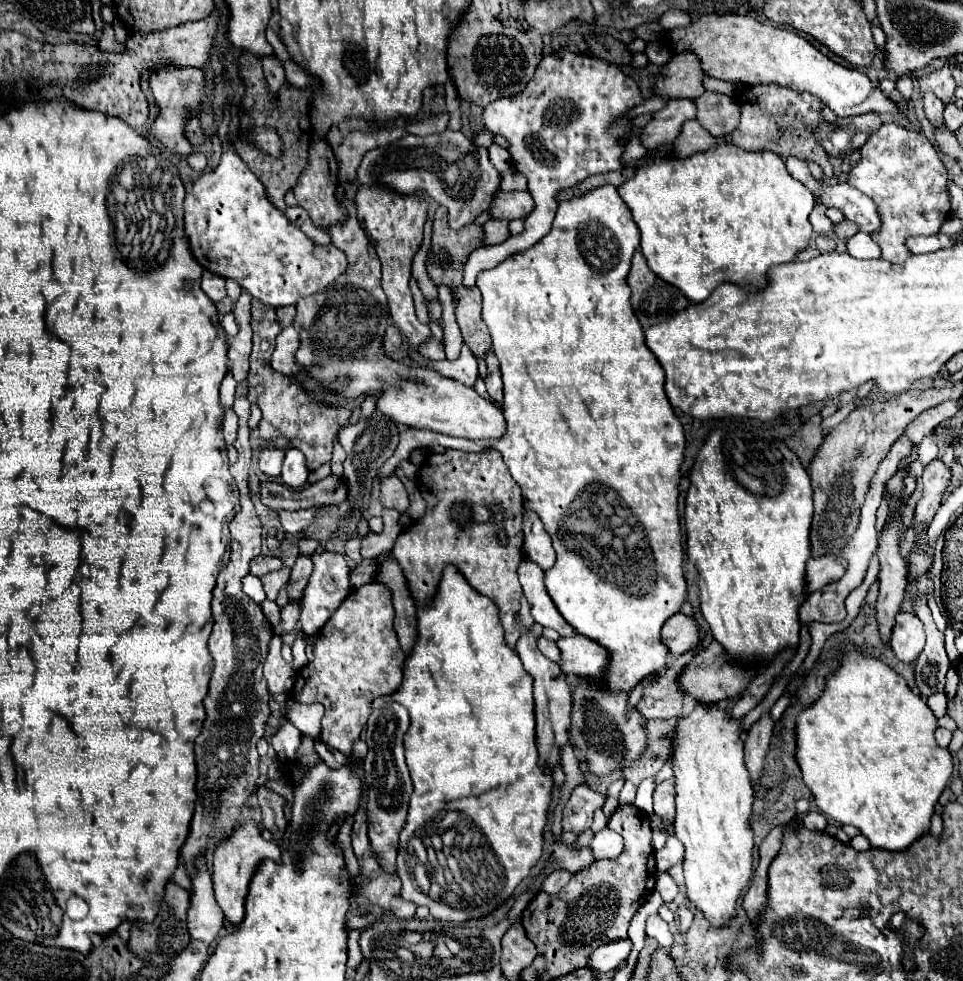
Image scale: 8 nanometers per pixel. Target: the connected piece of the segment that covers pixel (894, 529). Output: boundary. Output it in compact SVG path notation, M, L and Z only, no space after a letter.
M913 461L909 467L897 469L897 473L891 479L885 481L885 495L889 497L889 521L885 523L883 531L879 533L879 547L877 547L877 557L879 557L879 565L881 565L881 571L879 571L879 585L881 587L879 587L879 599L877 599L877 621L879 621L879 631L881 631L883 641L889 641L889 637L891 637L891 629L895 625L895 615L899 613L899 605L903 601L905 587L907 587L907 563L905 563L905 557L901 553L901 543L903 543L905 533L907 533L907 527L903 525L903 519L901 519L901 513L903 513L903 507L905 507L905 501L903 501L905 479L909 475L919 479L921 471L923 471L923 465Z

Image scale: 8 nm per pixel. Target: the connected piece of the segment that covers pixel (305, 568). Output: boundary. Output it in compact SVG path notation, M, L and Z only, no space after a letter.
M299 555L293 569L291 569L291 579L289 579L289 585L287 585L291 601L303 597L303 589L305 589L309 577L311 577L311 571L313 571L311 555Z

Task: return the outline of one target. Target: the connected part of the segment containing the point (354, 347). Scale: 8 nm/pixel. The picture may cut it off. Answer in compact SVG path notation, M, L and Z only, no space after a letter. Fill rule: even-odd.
M353 213L345 223L335 223L327 231L331 243L347 255L349 267L333 287L297 301L293 327L299 333L299 349L295 353L295 363L309 371L311 377L321 377L325 375L323 371L335 371L331 377L321 377L321 385L327 391L343 393L347 399L379 395L375 401L377 411L395 423L463 439L501 437L505 431L503 411L479 397L473 387L465 387L459 381L447 379L425 367L407 367L405 363L383 355L389 307L381 289L381 265L375 247Z

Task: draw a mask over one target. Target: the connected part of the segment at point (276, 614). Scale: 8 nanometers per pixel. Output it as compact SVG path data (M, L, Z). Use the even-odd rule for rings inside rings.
M265 599L265 601L261 603L261 609L263 609L265 617L271 621L271 625L279 625L279 623L281 623L281 607L279 607L275 601Z

